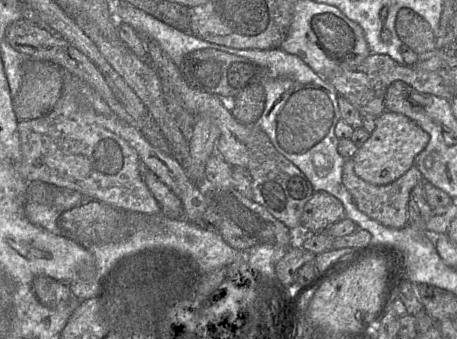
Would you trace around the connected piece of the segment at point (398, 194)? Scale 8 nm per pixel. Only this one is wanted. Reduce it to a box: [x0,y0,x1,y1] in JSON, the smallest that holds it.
[342,159,424,228]

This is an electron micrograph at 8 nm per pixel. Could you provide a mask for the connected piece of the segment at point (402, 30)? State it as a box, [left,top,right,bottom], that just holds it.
[395,8,436,54]

